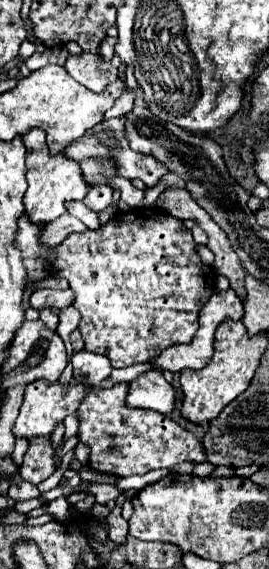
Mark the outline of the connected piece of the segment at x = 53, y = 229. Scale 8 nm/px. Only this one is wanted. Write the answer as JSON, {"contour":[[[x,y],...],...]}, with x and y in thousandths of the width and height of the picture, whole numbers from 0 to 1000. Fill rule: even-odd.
{"contour":[[[230,376],[223,383],[208,383],[201,390],[186,390],[178,397],[171,397],[171,408],[156,408],[164,415],[156,418],[171,418],[171,429],[178,432],[208,432],[223,422],[238,422],[253,411],[268,411],[268,408],[305,408],[320,397],[297,390],[297,387],[283,387],[275,380],[260,380],[260,376]]]}

